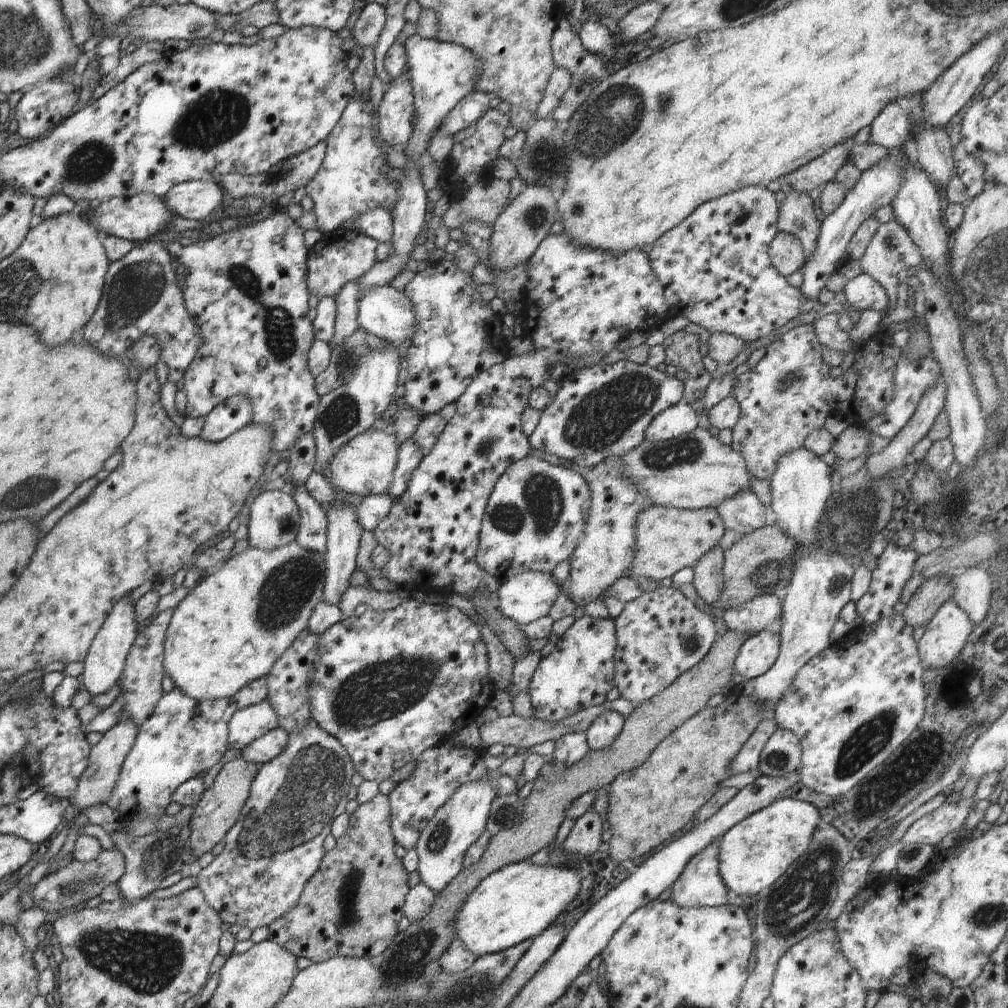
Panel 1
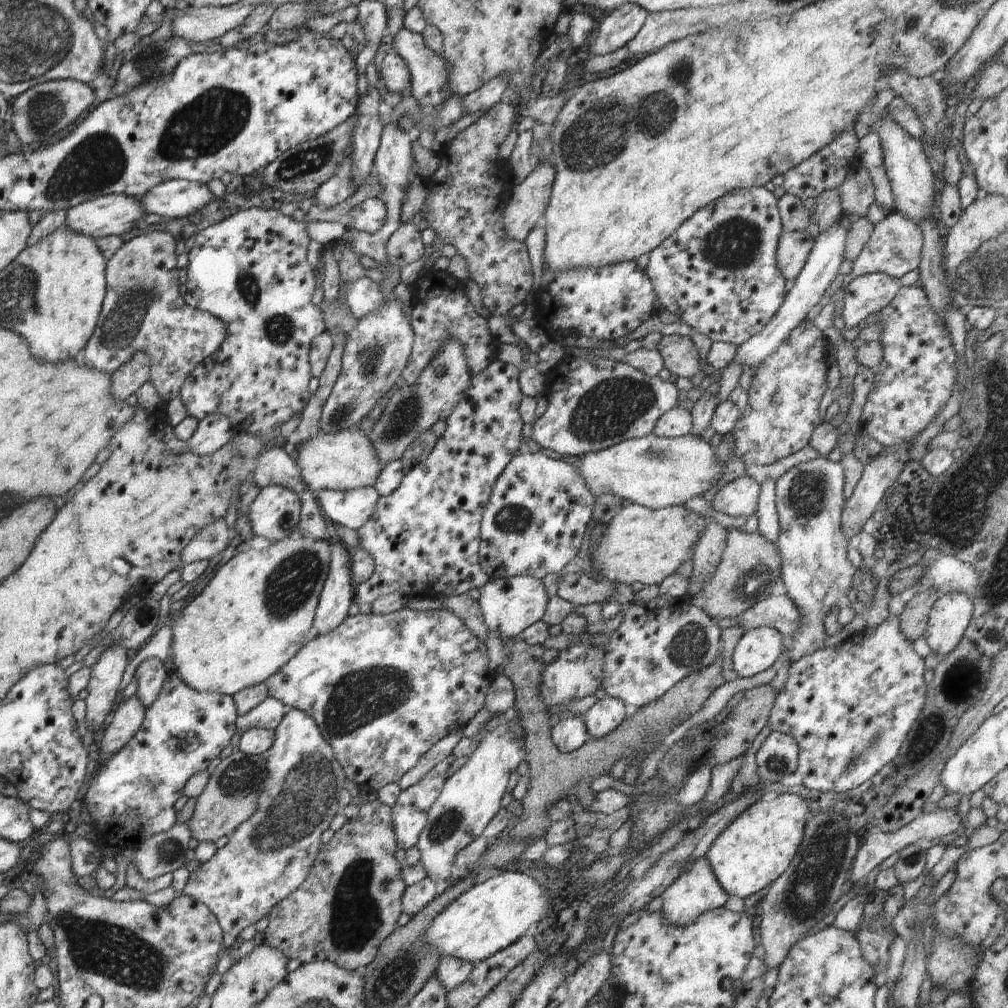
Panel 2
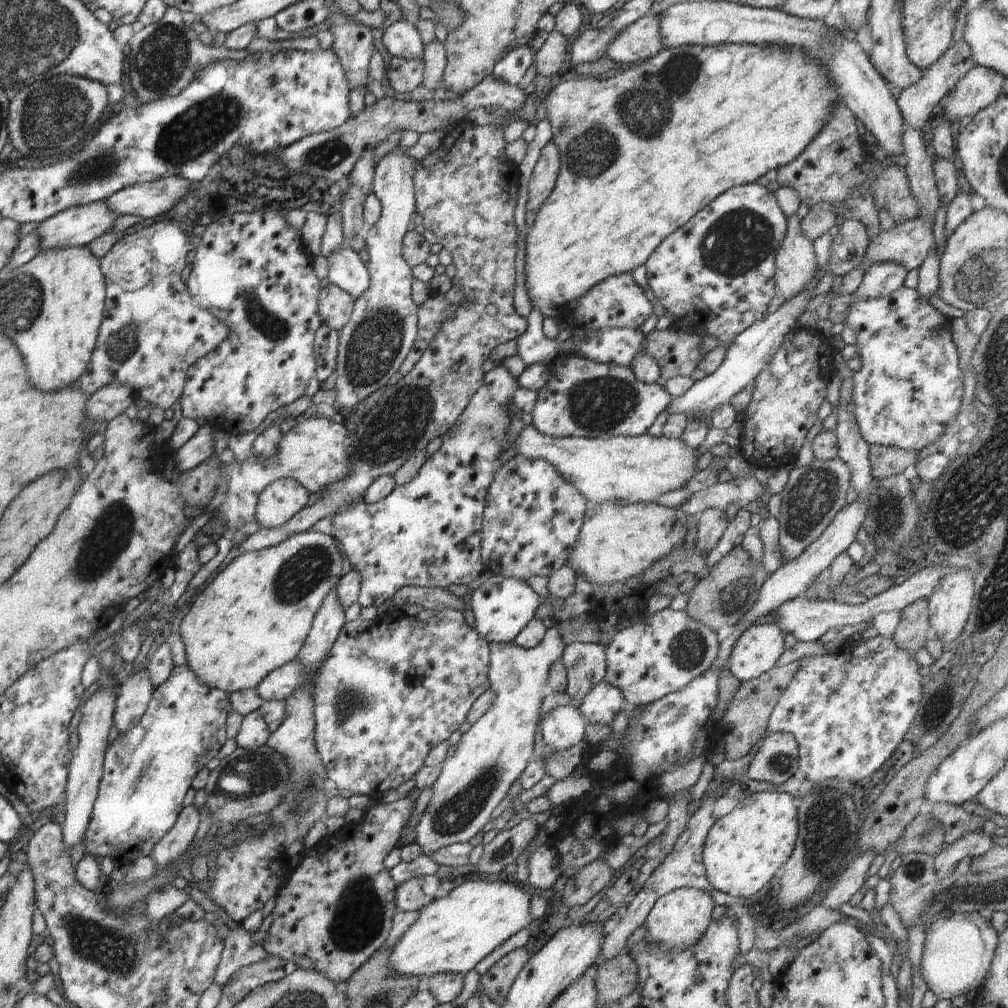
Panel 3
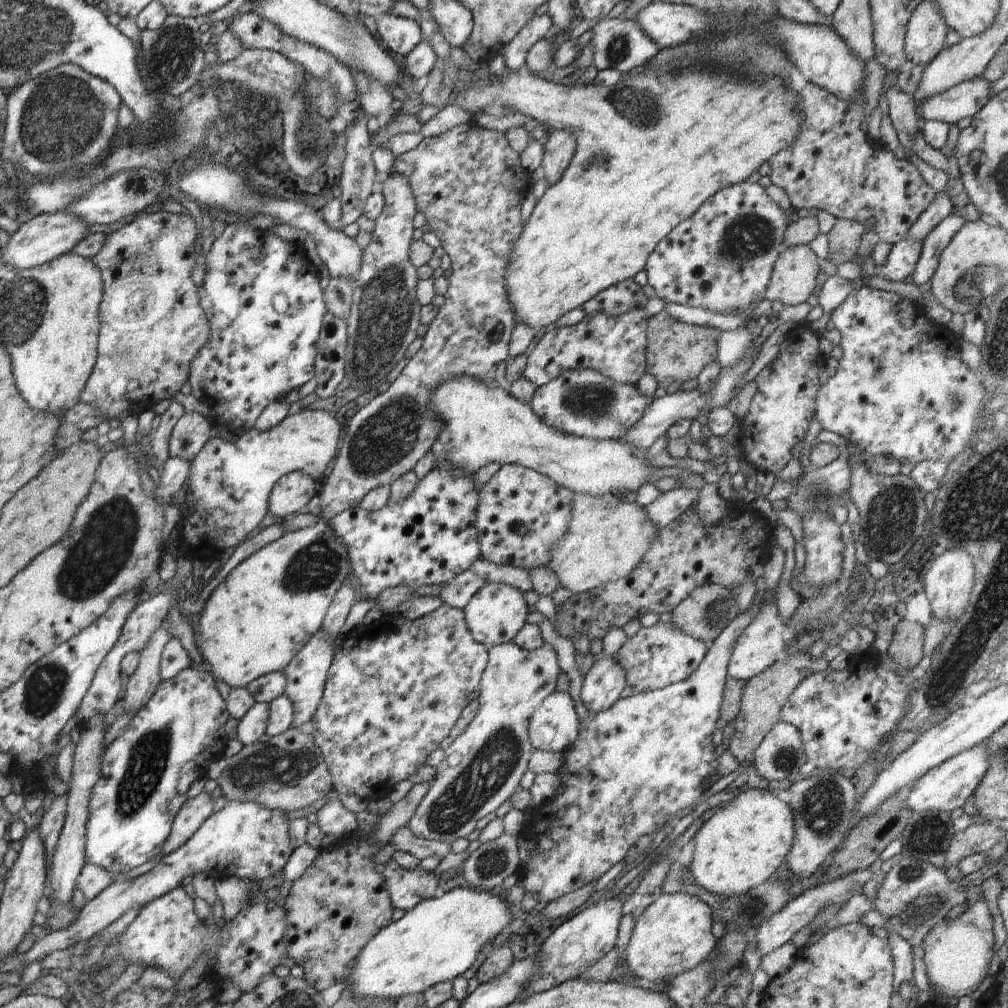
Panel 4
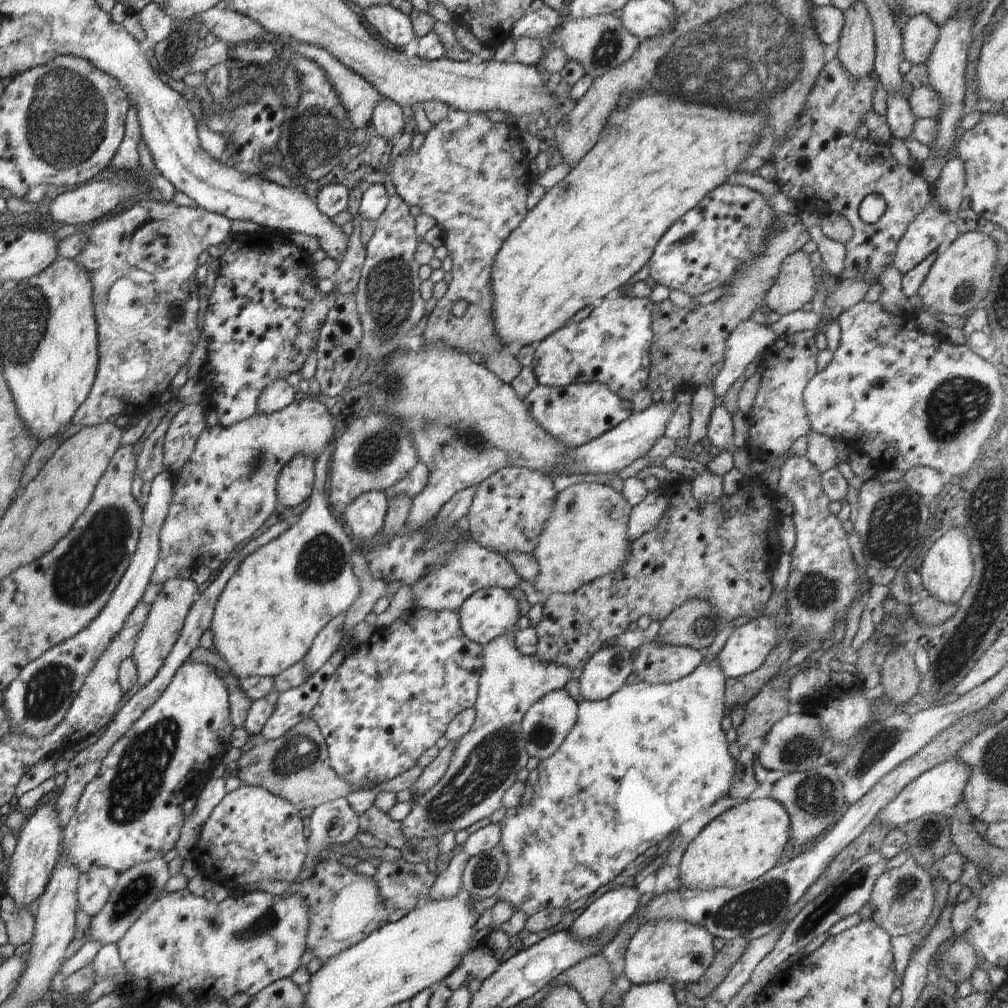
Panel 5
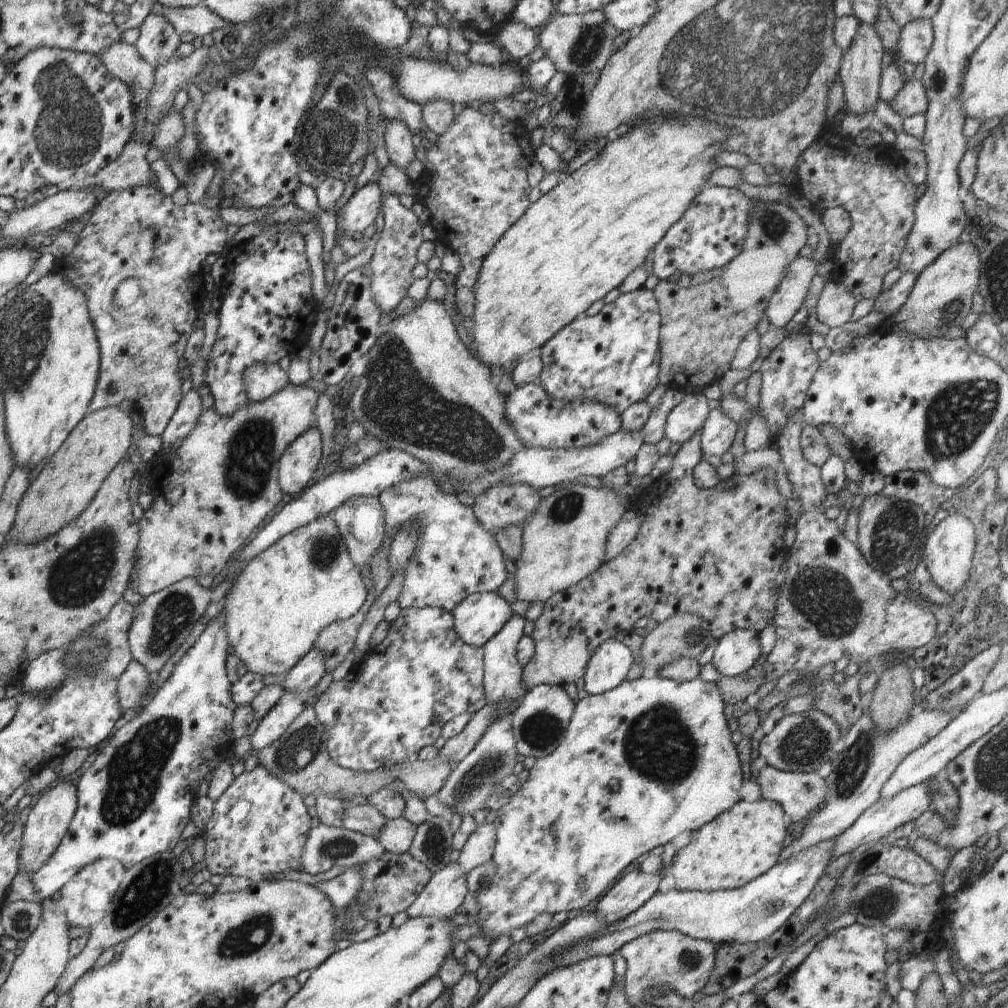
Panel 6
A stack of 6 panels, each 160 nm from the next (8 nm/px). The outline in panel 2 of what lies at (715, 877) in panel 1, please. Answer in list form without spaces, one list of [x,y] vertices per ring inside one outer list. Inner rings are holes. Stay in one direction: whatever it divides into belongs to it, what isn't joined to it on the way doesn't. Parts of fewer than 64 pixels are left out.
[[[701,857],[692,864],[688,872],[684,872],[676,882],[670,884],[660,897],[663,902],[660,910],[662,918],[666,918],[666,922],[670,922],[674,926],[688,926],[696,918],[700,918],[702,913],[724,907],[730,896],[718,884],[708,860]]]

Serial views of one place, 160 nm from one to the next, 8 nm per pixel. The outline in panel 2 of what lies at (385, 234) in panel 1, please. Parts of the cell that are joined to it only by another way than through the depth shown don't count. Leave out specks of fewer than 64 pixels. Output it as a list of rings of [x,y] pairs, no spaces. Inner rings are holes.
[[[374,198],[364,200],[360,206],[352,208],[348,214],[340,218],[340,223],[349,230],[363,231],[373,234],[384,226],[386,210],[382,200]]]

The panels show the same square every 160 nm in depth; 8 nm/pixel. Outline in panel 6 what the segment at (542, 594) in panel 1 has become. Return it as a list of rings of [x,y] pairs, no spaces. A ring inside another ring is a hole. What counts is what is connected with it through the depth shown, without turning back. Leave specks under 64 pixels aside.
[[[488,591],[467,596],[451,613],[458,636],[480,649],[512,616],[509,602],[497,592]]]

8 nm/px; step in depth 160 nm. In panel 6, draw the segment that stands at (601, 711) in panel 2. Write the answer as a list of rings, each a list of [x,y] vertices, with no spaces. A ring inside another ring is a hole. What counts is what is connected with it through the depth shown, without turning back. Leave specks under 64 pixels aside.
[[[605,640],[588,661],[583,689],[590,695],[599,695],[620,686],[635,661],[633,655],[624,643]]]

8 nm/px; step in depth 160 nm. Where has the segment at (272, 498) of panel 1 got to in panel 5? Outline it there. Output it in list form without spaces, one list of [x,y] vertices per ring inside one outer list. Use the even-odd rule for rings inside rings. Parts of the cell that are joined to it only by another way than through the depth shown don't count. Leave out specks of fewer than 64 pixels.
[[[298,454],[284,464],[276,488],[279,504],[293,510],[305,505],[313,489],[315,461],[310,456]]]

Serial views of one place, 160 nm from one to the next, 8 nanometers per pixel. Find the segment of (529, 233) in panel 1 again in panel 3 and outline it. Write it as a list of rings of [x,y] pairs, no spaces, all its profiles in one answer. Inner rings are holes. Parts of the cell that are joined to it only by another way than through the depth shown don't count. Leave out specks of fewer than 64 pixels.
[[[550,141],[541,150],[540,158],[533,168],[530,180],[528,181],[526,210],[534,212],[546,202],[554,188],[559,170],[561,158],[557,144]]]

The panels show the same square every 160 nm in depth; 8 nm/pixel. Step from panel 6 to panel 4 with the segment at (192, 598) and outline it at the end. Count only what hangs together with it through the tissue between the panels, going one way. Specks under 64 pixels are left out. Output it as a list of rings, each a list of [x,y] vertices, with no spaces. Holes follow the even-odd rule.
[[[162,620],[158,630],[150,636],[148,646],[139,653],[139,664],[128,678],[124,690],[124,712],[139,712],[154,695],[160,684],[160,662],[164,646],[174,638],[168,620]]]

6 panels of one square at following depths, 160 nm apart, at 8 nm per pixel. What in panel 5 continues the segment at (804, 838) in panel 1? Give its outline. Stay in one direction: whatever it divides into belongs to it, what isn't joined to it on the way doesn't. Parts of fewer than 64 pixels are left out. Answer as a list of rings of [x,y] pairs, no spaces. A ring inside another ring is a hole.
[[[772,797],[737,802],[734,808],[714,818],[685,848],[679,865],[680,882],[682,886],[693,892],[714,890],[719,887],[735,888],[753,882],[776,867],[786,844],[791,839],[791,834],[789,815]]]

